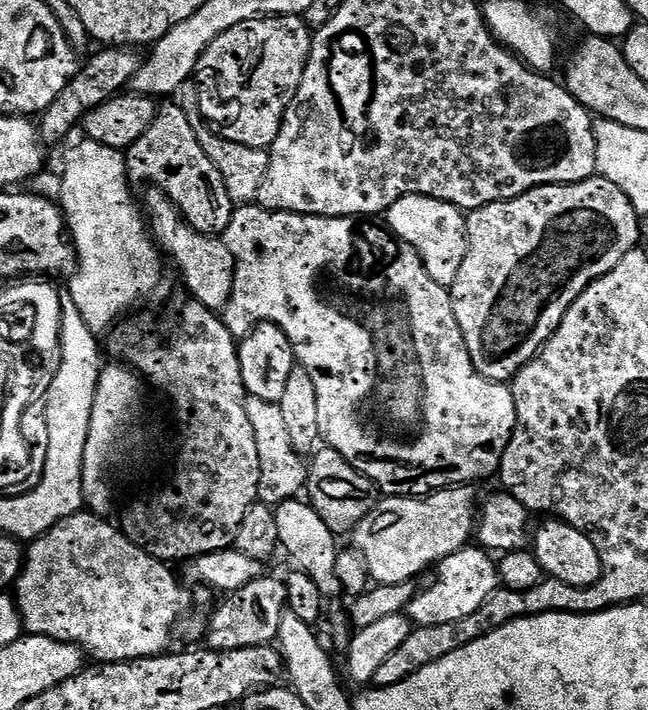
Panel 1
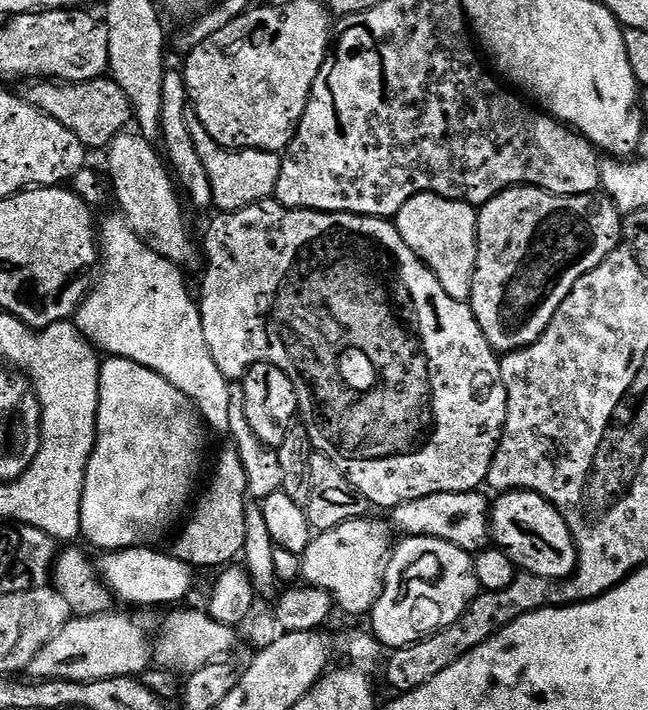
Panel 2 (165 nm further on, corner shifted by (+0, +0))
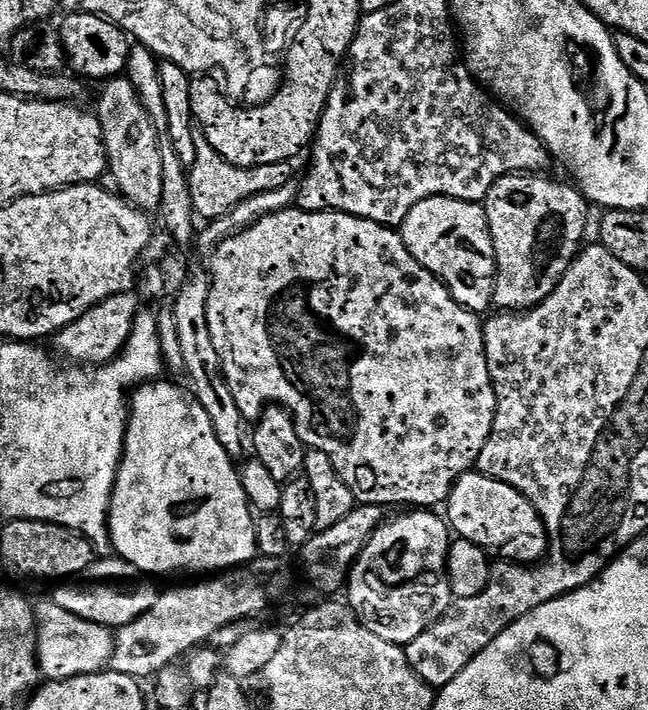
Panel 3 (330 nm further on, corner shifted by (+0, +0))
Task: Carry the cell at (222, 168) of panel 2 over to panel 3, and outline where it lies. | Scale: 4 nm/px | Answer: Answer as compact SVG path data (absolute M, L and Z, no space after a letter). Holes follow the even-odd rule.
M193 127L192 133L194 134L196 157L187 169L187 175L190 197L193 199L193 210L201 221L221 220L227 212L234 210L234 206L238 206L238 202L242 202L254 194L262 194L266 190L278 190L293 179L291 163L239 168L226 162L226 158L222 158L222 154L218 154L218 150L214 150L214 146L210 146L206 134L200 127Z

